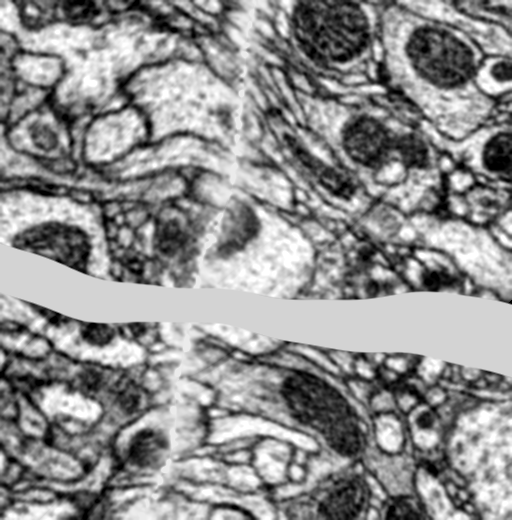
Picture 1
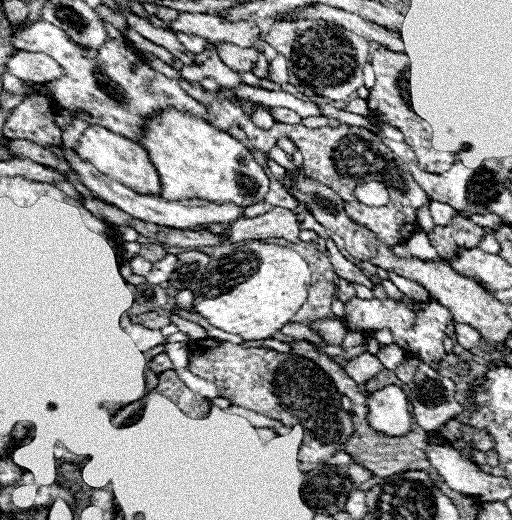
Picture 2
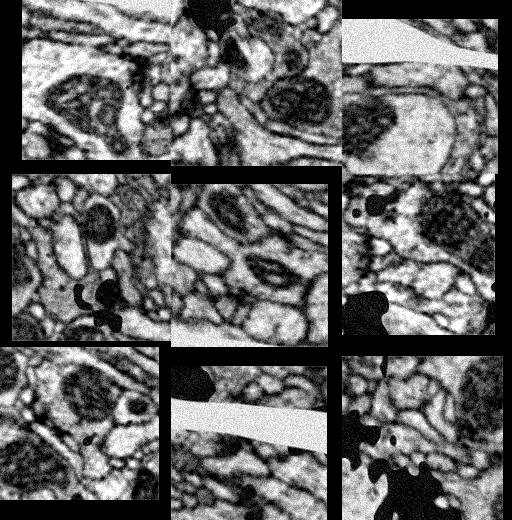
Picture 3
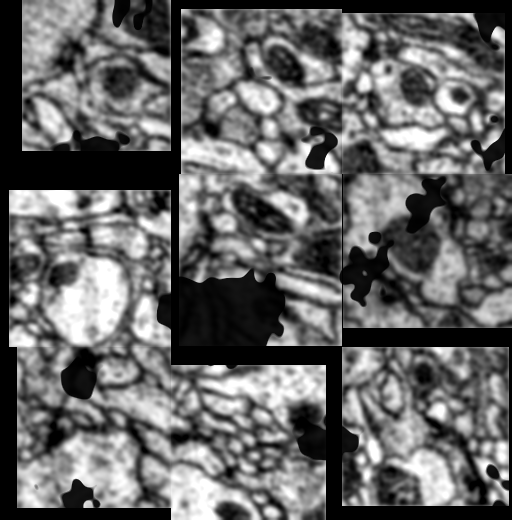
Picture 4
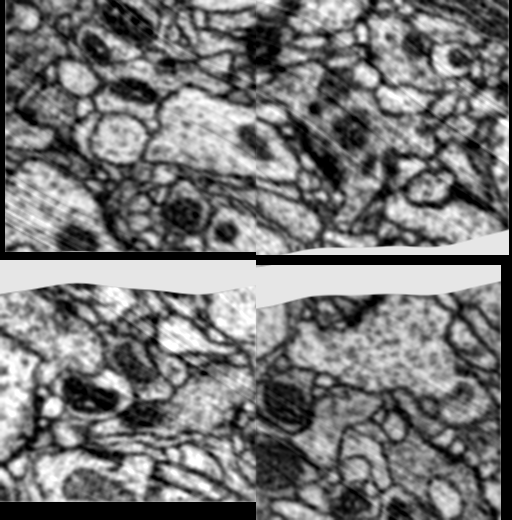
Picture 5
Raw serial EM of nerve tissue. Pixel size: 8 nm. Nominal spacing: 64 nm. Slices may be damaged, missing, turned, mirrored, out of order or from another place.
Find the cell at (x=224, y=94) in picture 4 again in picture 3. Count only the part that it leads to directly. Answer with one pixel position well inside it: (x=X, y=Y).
(x=181, y=279)

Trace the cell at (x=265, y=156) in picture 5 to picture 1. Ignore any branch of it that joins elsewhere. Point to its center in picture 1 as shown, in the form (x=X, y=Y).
(x=183, y=98)

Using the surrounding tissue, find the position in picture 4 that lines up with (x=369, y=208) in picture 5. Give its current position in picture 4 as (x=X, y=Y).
(x=50, y=379)

